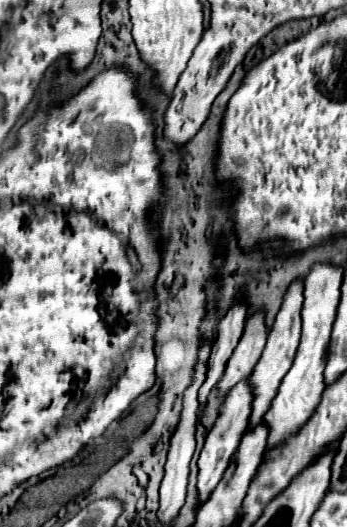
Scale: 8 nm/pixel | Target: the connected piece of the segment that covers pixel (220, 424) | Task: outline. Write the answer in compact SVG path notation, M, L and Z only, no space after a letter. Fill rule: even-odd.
M249 376L243 378L243 382L237 382L235 388L229 390L229 394L225 396L221 408L219 408L219 418L215 420L213 428L209 430L207 438L205 438L205 446L201 450L199 456L199 500L205 502L209 498L209 494L215 490L215 486L219 484L219 478L223 476L225 468L231 462L231 456L235 454L239 440L243 436L243 432L247 430L247 418L251 416L251 402L253 402L253 394L251 394L251 384L249 384Z

